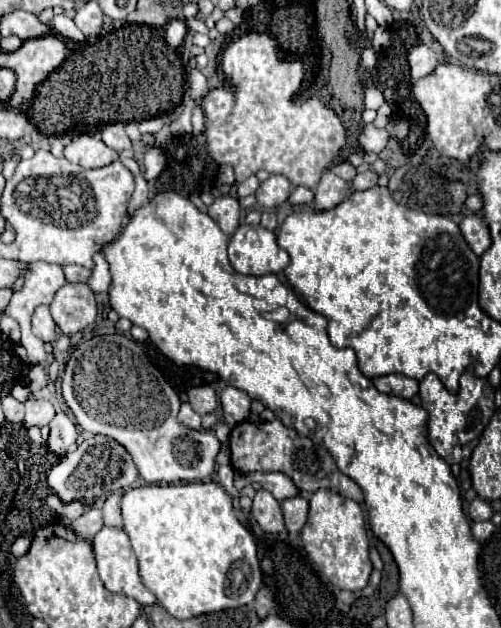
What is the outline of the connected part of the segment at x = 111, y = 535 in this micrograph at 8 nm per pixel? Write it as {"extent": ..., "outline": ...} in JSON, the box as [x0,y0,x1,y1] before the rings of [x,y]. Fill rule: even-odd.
{"extent":[93,526,157,606],"outline":[[[103,526],[103,528],[97,532],[97,536],[95,536],[95,540],[93,540],[93,546],[95,546],[95,558],[97,558],[99,578],[101,578],[103,586],[105,586],[109,592],[129,596],[129,598],[137,600],[137,602],[143,604],[143,606],[151,606],[151,604],[157,602],[157,598],[141,584],[141,578],[139,578],[139,572],[137,572],[137,558],[135,558],[135,554],[133,554],[129,536],[127,536],[123,530]]]}

